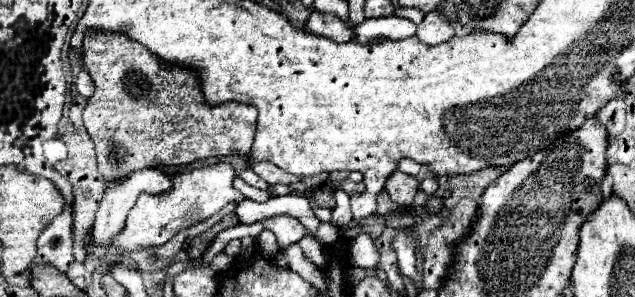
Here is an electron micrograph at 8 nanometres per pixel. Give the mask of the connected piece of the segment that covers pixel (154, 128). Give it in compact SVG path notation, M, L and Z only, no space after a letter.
M92 30L84 34L84 58L96 88L82 118L96 144L98 168L106 182L144 168L234 154L250 156L258 120L256 108L240 102L210 106L204 100L200 78L190 68L162 62L148 48L120 32Z

